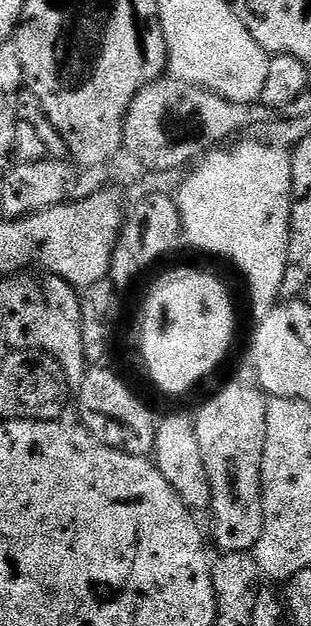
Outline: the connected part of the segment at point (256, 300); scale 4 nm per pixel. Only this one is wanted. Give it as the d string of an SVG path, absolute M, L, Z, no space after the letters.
M229 144L209 152L199 162L201 165L189 172L174 200L180 208L186 241L204 253L225 257L240 268L241 275L248 280L255 316L262 318L281 300L282 275L286 275L292 218L292 158L285 150L245 144Z

